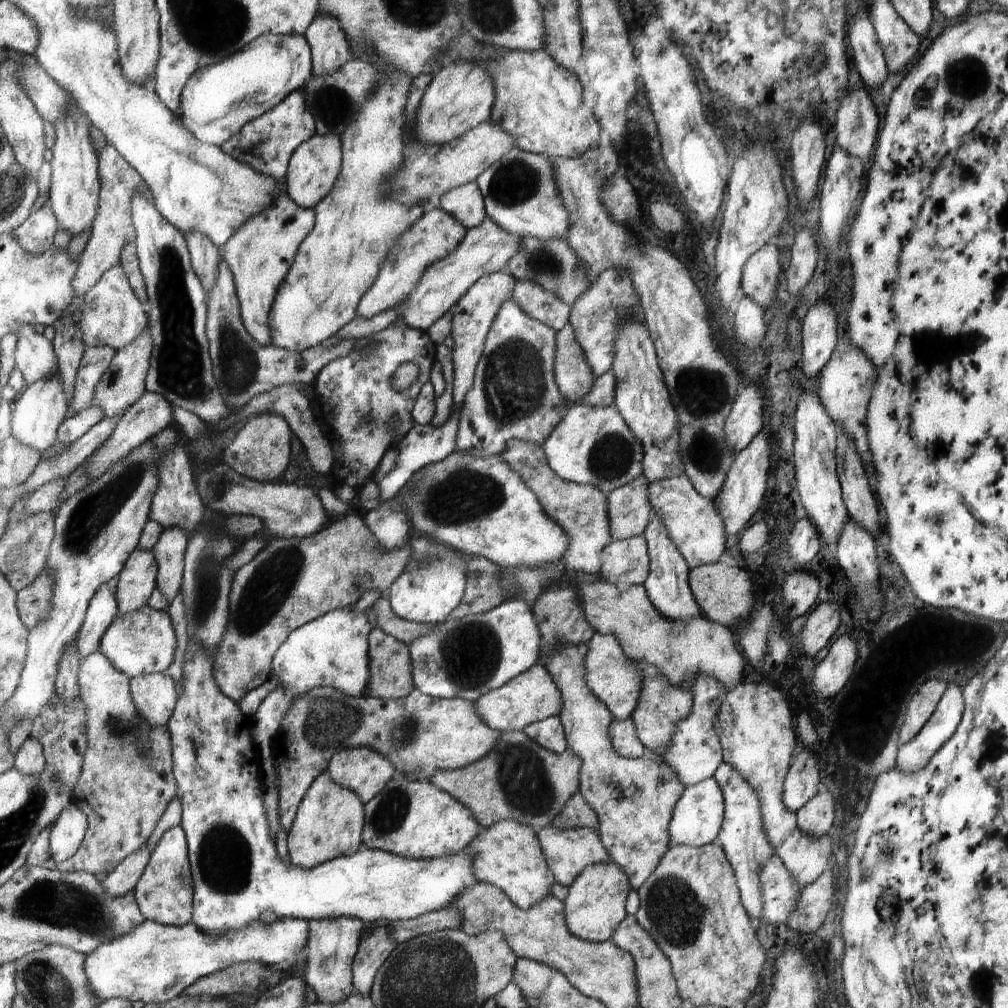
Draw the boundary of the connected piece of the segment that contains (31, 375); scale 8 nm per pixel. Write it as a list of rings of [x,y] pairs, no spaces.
[[[26,324],[22,328],[23,330],[16,332],[18,335],[16,360],[29,386],[59,378],[61,362],[55,342],[36,332],[33,325]]]

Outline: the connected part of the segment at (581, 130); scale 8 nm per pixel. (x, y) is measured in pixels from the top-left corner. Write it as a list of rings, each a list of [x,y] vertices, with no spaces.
[[[502,49],[494,54],[494,58],[496,62],[488,62],[492,78],[495,79],[496,96],[490,119],[508,134],[514,134],[519,139],[517,146],[520,149],[548,155],[553,161],[555,158],[580,158],[580,154],[599,145],[602,126],[595,115],[586,109],[582,85],[573,72],[558,66],[556,60],[544,50],[524,52]]]

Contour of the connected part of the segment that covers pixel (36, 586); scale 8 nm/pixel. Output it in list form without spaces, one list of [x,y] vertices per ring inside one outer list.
[[[53,571],[43,573],[28,588],[19,591],[19,609],[28,628],[34,630],[50,614],[56,596],[56,576]]]

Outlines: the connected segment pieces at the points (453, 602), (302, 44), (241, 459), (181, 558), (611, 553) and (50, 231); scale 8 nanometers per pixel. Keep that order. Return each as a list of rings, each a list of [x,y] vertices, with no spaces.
[[[413,533],[407,542],[412,548],[412,555],[404,572],[387,589],[392,610],[400,618],[420,624],[438,625],[460,604],[464,595],[467,578],[467,563],[462,552],[446,544],[438,544],[432,538]]]
[[[272,33],[256,38],[239,52],[192,77],[186,89],[182,113],[186,126],[196,138],[223,147],[247,122],[282,103],[312,78],[313,58],[305,36],[280,36]]]
[[[260,413],[240,428],[240,432],[232,438],[231,444],[222,454],[222,460],[232,466],[240,475],[260,482],[270,482],[276,480],[284,474],[292,460],[292,450],[290,450],[290,428],[282,420],[280,415],[270,413]]]
[[[176,526],[175,529],[165,530],[162,540],[153,548],[160,566],[158,586],[168,596],[170,604],[180,596],[184,587],[190,541],[189,532]]]
[[[635,536],[627,539],[613,540],[602,552],[602,577],[609,583],[614,583],[622,590],[631,586],[640,586],[650,576],[651,558],[645,536]]]
[[[50,203],[31,214],[31,217],[15,230],[26,252],[42,256],[53,248],[56,235],[60,232],[60,220]]]

